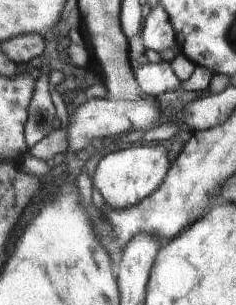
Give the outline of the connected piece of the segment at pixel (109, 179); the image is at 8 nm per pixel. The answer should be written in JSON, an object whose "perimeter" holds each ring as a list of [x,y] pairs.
{"perimeter":[[[138,143],[131,146],[131,149],[121,149],[106,154],[98,162],[92,181],[94,187],[103,196],[106,206],[111,209],[127,209],[154,194],[161,183],[164,183],[171,168],[172,162],[168,156],[168,149],[163,144]]]}

